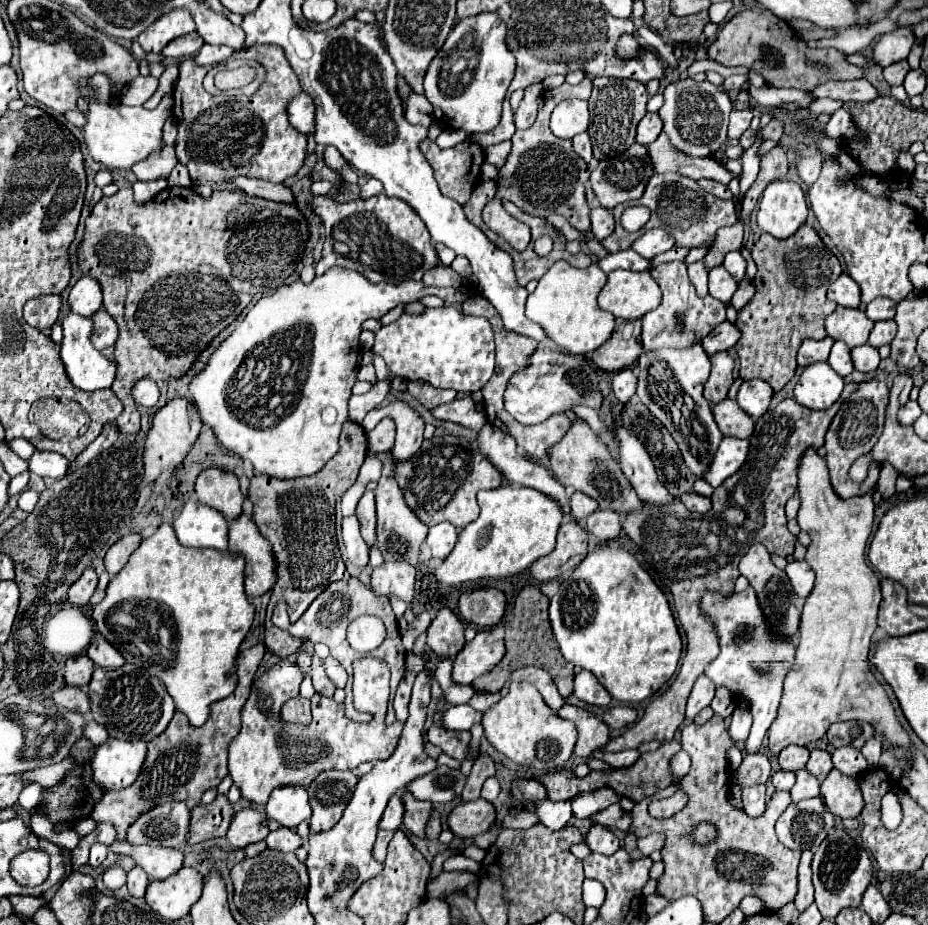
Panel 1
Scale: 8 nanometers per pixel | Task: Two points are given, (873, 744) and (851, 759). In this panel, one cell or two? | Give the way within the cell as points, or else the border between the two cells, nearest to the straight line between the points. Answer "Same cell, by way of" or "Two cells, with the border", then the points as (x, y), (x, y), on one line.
Two cells, with the border (860, 749), (861, 754), (863, 754), (865, 760), (868, 762), (869, 768)

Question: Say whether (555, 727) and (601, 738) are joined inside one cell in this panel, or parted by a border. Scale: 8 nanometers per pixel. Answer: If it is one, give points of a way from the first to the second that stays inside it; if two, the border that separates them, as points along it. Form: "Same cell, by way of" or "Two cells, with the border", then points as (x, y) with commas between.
Two cells, with the border (557, 713), (561, 718), (564, 718), (565, 720), (570, 720), (577, 727), (578, 740), (577, 744), (575, 744), (574, 755)

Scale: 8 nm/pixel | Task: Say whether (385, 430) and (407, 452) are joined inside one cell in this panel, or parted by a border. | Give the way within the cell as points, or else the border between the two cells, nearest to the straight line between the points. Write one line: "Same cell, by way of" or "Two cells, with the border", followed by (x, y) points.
Two cells, with the border (366, 431), (374, 429), (383, 418), (392, 418), (397, 429), (395, 445), (392, 450)

